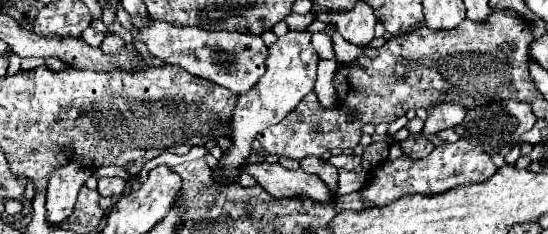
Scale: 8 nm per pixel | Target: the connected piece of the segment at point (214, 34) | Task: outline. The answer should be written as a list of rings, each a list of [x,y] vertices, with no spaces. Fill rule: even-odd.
[[[130,17],[132,27],[138,31],[138,39],[148,47],[148,51],[162,59],[168,65],[178,65],[188,73],[210,79],[236,95],[244,95],[262,75],[264,59],[266,59],[266,45],[258,35],[246,33],[230,33],[230,31],[204,31],[200,27],[184,27],[172,25],[152,17]]]

